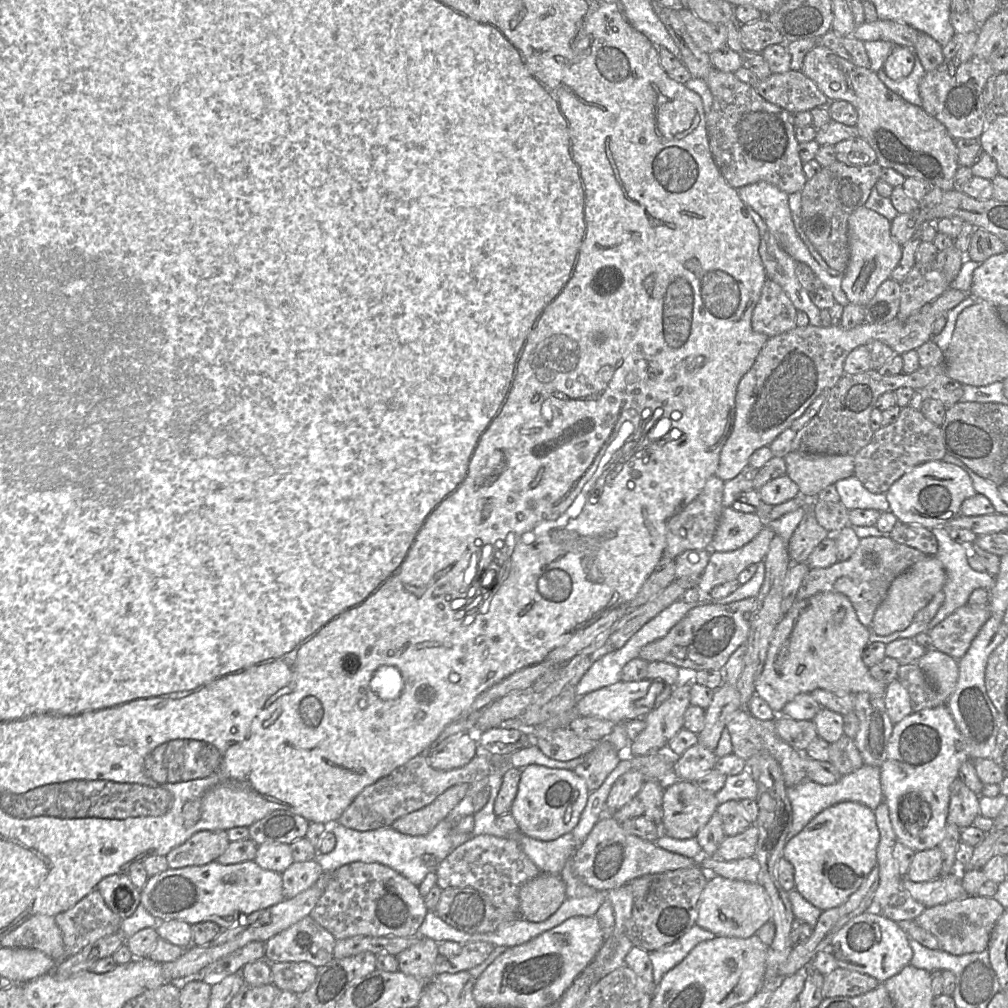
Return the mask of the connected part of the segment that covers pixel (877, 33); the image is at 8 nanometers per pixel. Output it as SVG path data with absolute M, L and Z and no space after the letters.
M880 20L863 22L856 25L852 36L864 41L884 40L892 42L895 46L904 46L914 49L919 31L913 27L893 20Z

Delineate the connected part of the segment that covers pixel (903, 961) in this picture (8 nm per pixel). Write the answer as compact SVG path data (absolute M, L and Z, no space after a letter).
M866 911L847 922L832 938L829 950L838 967L870 975L880 983L898 974L910 964L913 951L909 936L898 922L885 917L879 911Z

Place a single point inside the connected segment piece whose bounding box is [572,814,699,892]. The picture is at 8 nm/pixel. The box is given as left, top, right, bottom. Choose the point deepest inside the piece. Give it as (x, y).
(609, 857)

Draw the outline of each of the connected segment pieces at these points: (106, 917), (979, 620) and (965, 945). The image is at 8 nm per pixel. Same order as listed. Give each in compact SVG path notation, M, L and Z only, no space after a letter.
M97 888L75 906L54 917L62 932L67 957L100 938L116 933L122 922L107 906Z
M989 603L958 608L928 633L933 648L959 661L989 617Z
M967 895L961 899L926 908L914 921L937 938L940 949L958 956L986 950L992 930L1004 911L1005 908L994 897Z

